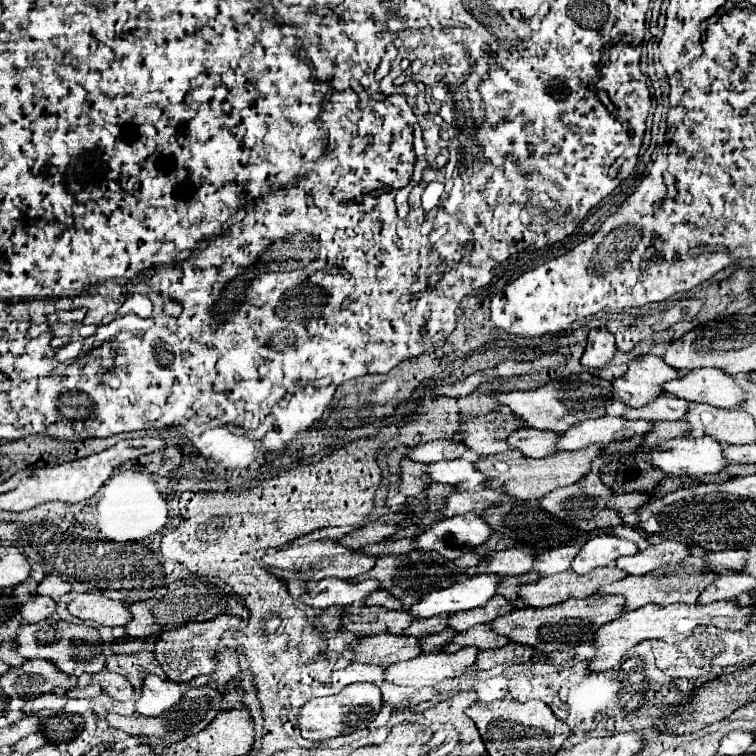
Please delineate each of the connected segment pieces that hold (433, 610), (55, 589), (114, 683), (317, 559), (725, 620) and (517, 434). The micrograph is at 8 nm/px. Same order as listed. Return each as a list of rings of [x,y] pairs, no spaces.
[[[475,575],[461,583],[453,583],[447,589],[435,589],[427,593],[421,601],[409,607],[413,617],[427,619],[433,615],[453,615],[457,611],[469,611],[485,605],[497,591],[501,577],[495,575]]]
[[[47,575],[37,587],[37,595],[45,595],[45,597],[51,597],[51,599],[59,599],[61,595],[65,595],[69,591],[71,591],[71,583],[63,581],[57,575]]]
[[[101,671],[101,673],[83,673],[77,677],[77,683],[79,685],[89,685],[89,683],[95,683],[103,689],[103,693],[107,693],[109,697],[117,699],[117,701],[127,701],[133,697],[133,687],[131,683],[127,681],[127,677],[123,675],[117,675],[113,671]]]
[[[311,541],[301,547],[287,547],[287,549],[273,551],[263,557],[263,563],[269,567],[277,567],[277,569],[295,569],[303,581],[319,581],[327,577],[339,577],[339,579],[359,577],[375,565],[375,557],[355,553],[347,547],[337,545],[335,541]]]
[[[715,601],[715,603],[709,603],[709,605],[673,603],[673,605],[667,605],[667,607],[643,605],[635,611],[629,611],[625,615],[617,617],[615,621],[603,625],[595,633],[595,637],[593,637],[595,657],[587,663],[587,673],[599,673],[603,669],[615,667],[631,647],[635,647],[639,641],[645,641],[645,639],[661,639],[661,641],[667,641],[667,643],[679,643],[679,641],[687,639],[699,625],[715,625],[715,627],[721,627],[721,629],[739,631],[751,619],[753,619],[753,607],[751,605],[739,607],[735,601]]]
[[[519,429],[511,433],[507,443],[513,449],[519,449],[525,457],[547,457],[555,451],[557,439],[559,439],[557,433],[547,433],[537,429]]]

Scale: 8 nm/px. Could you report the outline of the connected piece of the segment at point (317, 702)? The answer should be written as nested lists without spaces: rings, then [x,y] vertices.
[[[353,683],[353,685],[347,685],[345,689],[341,689],[335,695],[309,699],[297,715],[297,725],[299,725],[303,739],[325,741],[325,739],[331,739],[331,737],[349,735],[349,733],[355,733],[359,729],[367,729],[369,723],[371,723],[369,719],[373,719],[375,713],[381,711],[381,707],[383,707],[383,701],[381,701],[381,691],[377,689],[377,685],[373,685],[373,683]]]

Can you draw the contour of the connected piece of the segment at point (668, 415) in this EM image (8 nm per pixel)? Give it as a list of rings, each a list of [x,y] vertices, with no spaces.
[[[661,395],[655,401],[651,401],[651,405],[643,405],[643,409],[629,407],[625,411],[625,417],[645,419],[645,421],[659,421],[659,419],[677,421],[677,419],[683,419],[687,407],[689,407],[689,403],[683,399],[675,399],[671,395]]]

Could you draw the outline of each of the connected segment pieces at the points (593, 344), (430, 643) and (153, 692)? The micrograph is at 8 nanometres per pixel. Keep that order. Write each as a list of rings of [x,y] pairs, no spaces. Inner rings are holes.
[[[591,329],[581,363],[585,369],[601,369],[613,359],[615,349],[615,337],[607,329]]]
[[[443,629],[441,633],[435,633],[435,635],[429,635],[429,637],[421,639],[421,649],[423,649],[423,653],[439,651],[439,649],[443,649],[443,645],[449,643],[453,637],[455,637],[455,631],[451,633],[451,629]]]
[[[147,675],[143,679],[141,695],[135,701],[135,711],[145,717],[157,717],[165,709],[171,709],[181,699],[181,685],[157,675]]]

